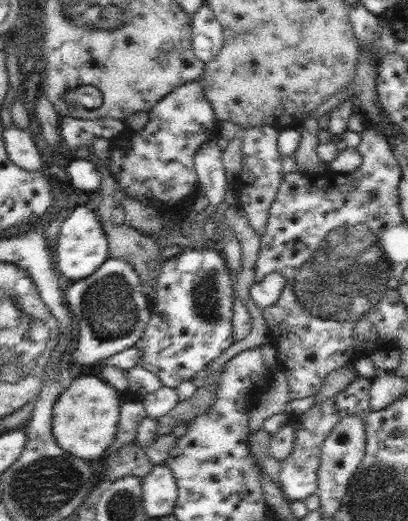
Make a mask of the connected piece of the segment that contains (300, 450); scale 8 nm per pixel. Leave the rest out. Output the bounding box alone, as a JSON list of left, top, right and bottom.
[279,376,372,501]

